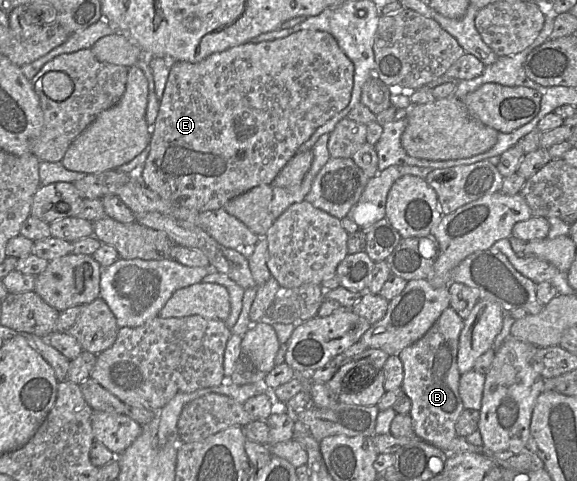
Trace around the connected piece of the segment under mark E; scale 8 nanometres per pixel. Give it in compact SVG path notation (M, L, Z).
M299 30L288 36L271 41L249 42L210 55L198 63L171 62L169 75L148 144L149 154L139 169L141 182L160 197L176 205L198 213L213 211L226 202L261 184L270 185L286 163L297 153L298 148L329 119L347 107L351 99L354 65L339 47L336 39L326 31Z

